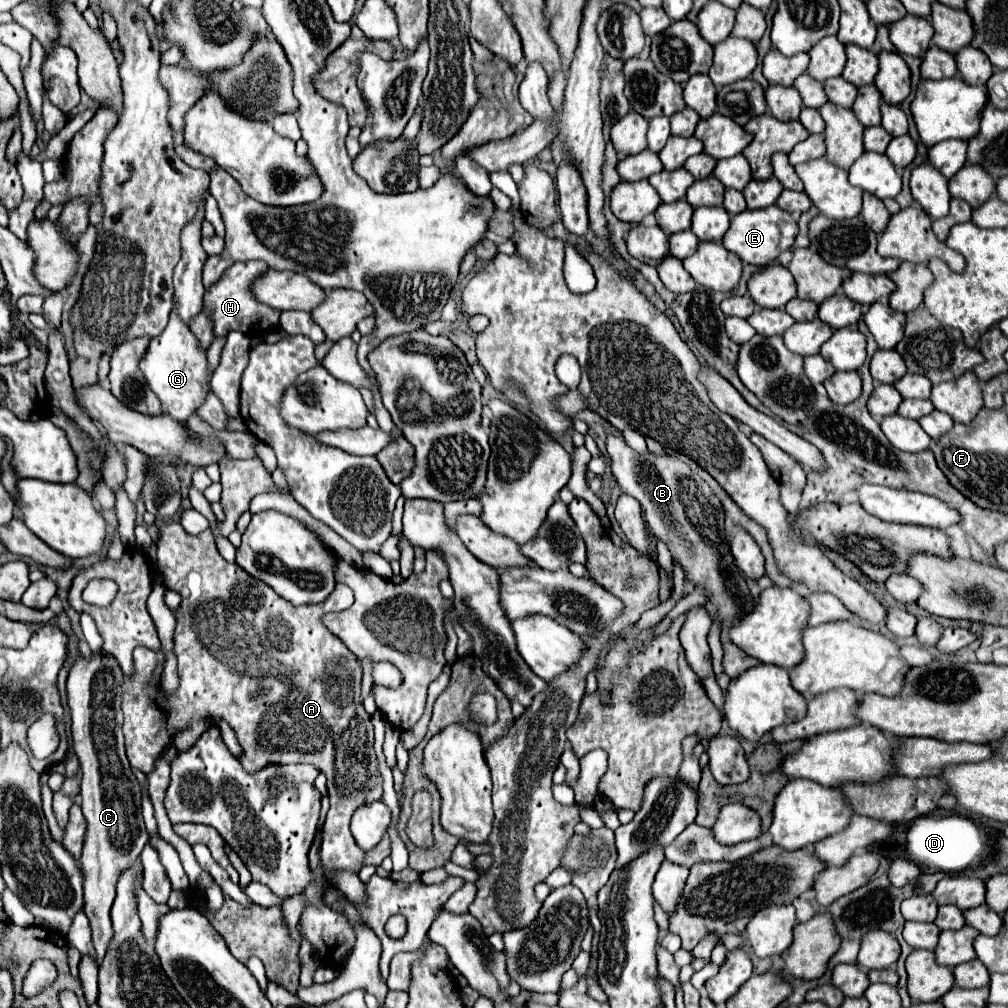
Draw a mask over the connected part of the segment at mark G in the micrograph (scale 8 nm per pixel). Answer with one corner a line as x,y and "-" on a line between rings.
173,314
163,334
149,342
139,362
139,370
143,372
153,394
161,400
163,412
179,422
187,420
193,414
193,410
197,410
203,404
205,394
209,392
205,382
207,356
205,352
201,352
201,348
197,348
197,340
191,334
191,330
185,328
185,324
181,324
181,320
177,320
177,316

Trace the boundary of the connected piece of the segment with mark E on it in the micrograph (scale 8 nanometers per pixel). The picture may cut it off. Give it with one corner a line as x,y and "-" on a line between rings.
773,204
773,206
761,208
761,210
743,210
737,216
733,216
729,232
723,236
723,246
729,252
737,254
747,264
767,266
771,262
775,262
783,251
792,247
791,245
797,234
797,222
791,217
789,212
785,212
785,210
781,210
781,208
777,208

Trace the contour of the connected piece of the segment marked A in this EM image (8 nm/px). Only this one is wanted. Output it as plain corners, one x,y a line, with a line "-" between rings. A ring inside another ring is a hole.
161,520
157,524
157,558
155,564
165,578
165,586
181,594
181,608
175,628
175,654
179,664
179,690
175,696
165,696
159,688
149,688
149,680
155,664
163,662
163,652
153,652
146,647
137,647
135,676
123,682
123,734
125,750
131,768
151,772
163,748
173,734
186,728
195,720
225,718
237,734
241,744
241,766
253,774
267,764
291,764
311,762
327,774
327,788
331,808
323,824
321,862
327,870
361,870
363,850
357,846
349,830
349,820
357,806
379,800
383,794
383,778
377,770
373,750
373,724
359,700
361,666
357,656
335,638
323,624
325,612
315,606
293,606
277,596
261,580
255,580
237,564
229,564
215,548
211,530
199,536
189,536
175,520

